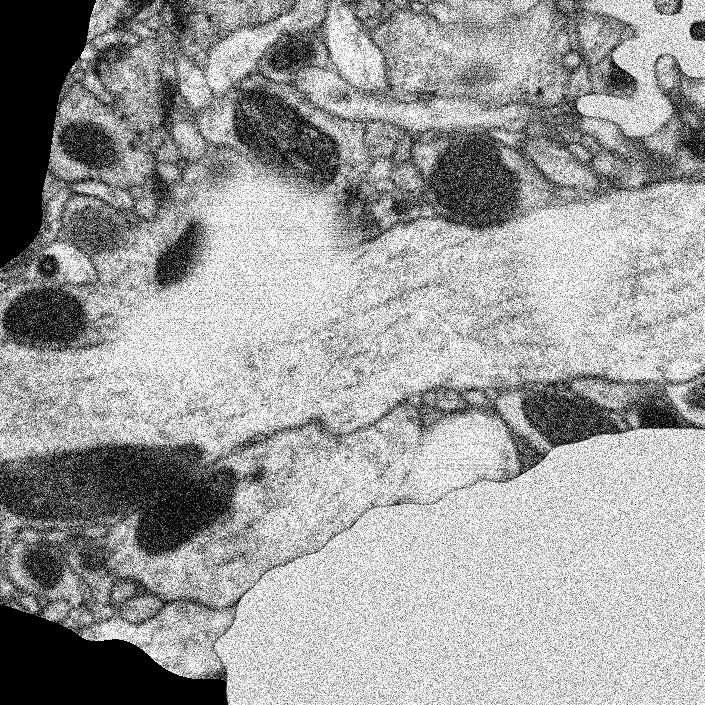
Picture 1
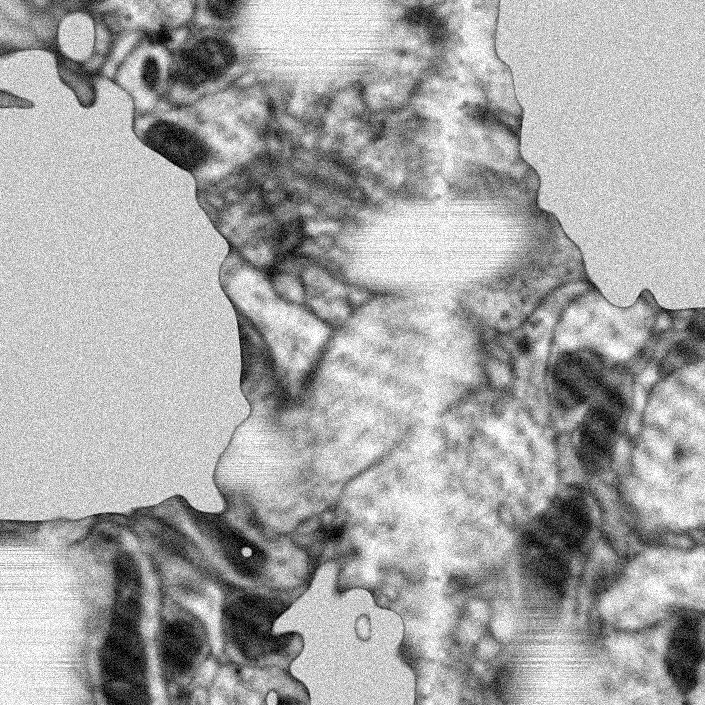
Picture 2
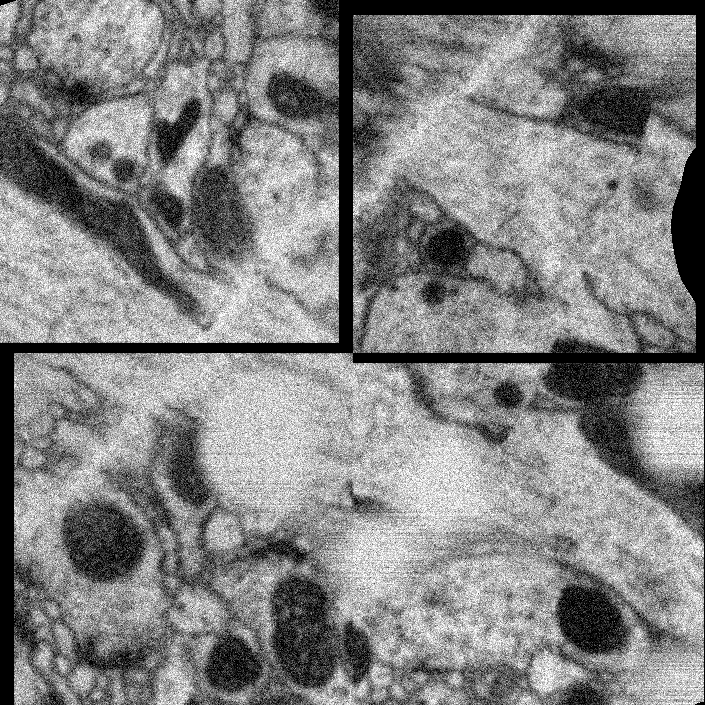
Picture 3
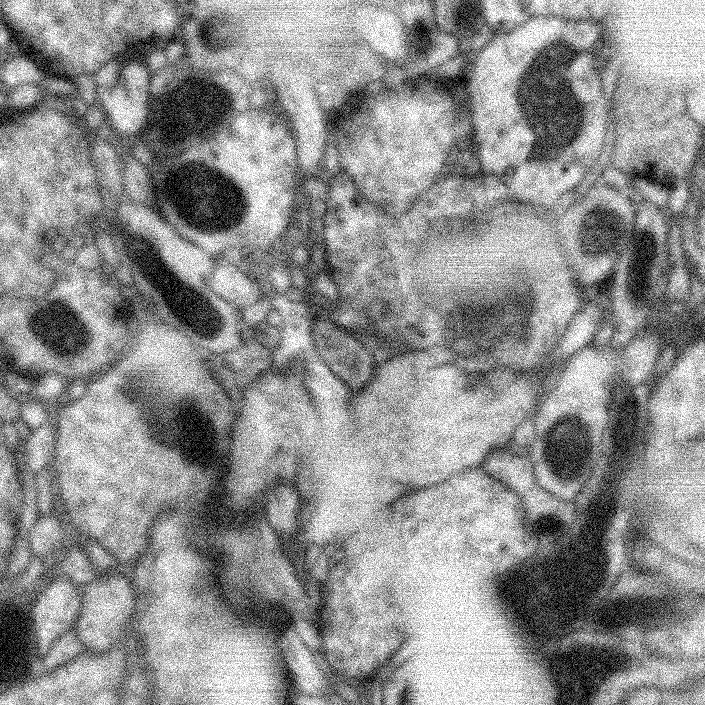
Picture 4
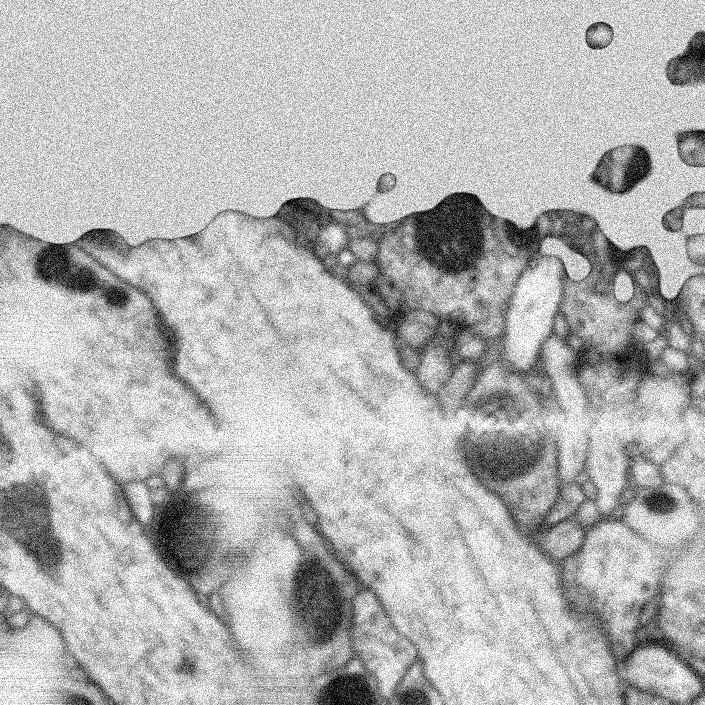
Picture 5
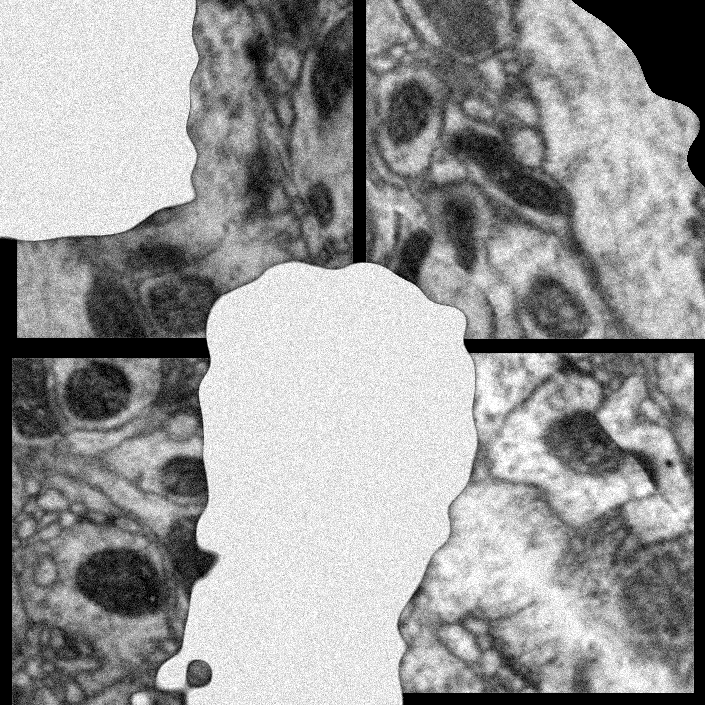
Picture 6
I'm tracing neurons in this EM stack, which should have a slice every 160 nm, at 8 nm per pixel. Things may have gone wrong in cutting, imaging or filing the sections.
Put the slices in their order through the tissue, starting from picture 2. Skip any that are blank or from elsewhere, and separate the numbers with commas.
2, 4, 6, 3, 1, 5

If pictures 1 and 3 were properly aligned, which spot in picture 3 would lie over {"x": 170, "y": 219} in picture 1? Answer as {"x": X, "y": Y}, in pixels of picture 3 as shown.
{"x": 447, "y": 630}

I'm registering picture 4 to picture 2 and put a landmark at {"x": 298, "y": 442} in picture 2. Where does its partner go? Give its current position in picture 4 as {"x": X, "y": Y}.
{"x": 309, "y": 467}

